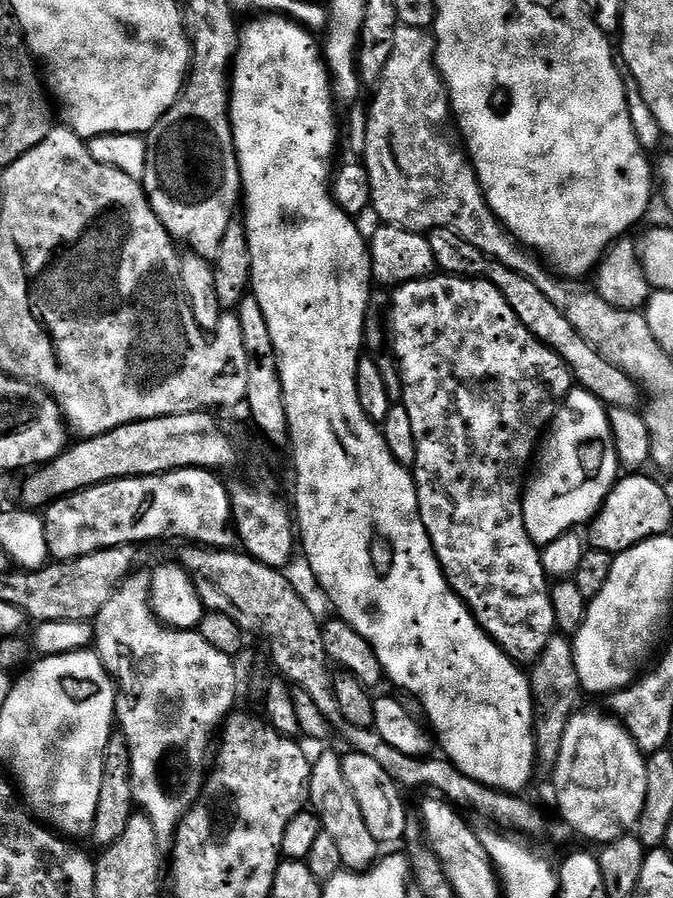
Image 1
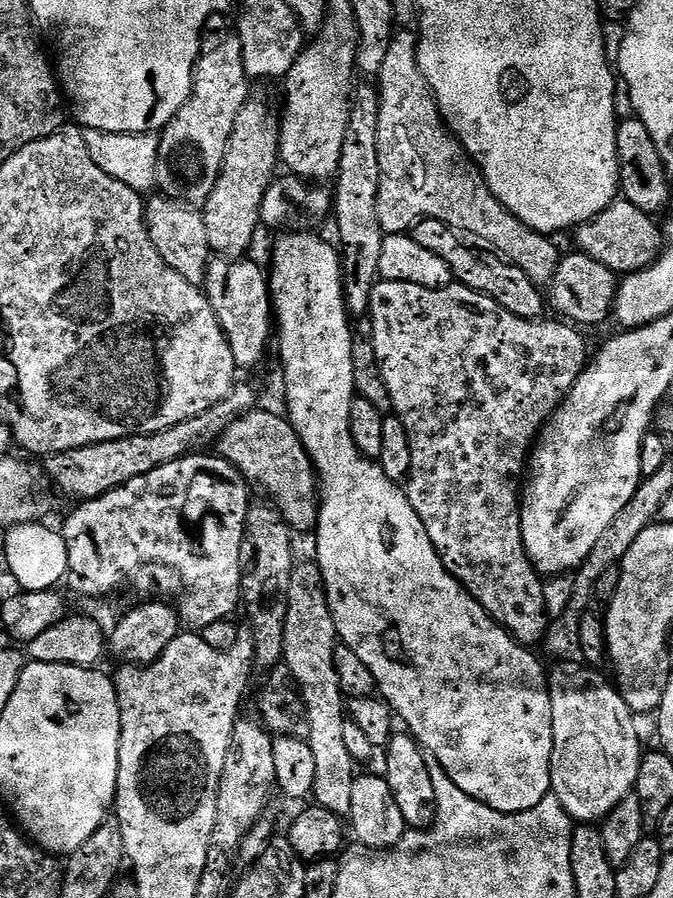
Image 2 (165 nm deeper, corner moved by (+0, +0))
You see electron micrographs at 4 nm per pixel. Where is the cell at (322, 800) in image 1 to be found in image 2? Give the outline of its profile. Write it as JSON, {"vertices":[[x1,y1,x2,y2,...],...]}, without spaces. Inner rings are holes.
{"vertices":[[308,560,297,563,291,574,287,599,286,631,283,638,283,663,291,671,307,710,310,734,307,741,314,757,314,786,311,799,330,814,347,818,350,814,350,797,358,775,356,761,346,748,343,727,347,720,346,702,334,667,334,654,338,637,330,614,324,580,317,565]]}

